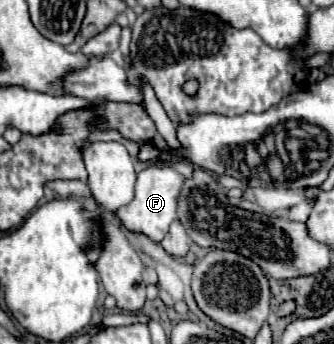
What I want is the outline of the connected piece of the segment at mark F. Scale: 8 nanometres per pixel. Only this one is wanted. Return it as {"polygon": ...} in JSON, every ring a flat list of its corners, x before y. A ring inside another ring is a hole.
{"polygon":[[149,165,143,171,139,171,137,183,135,183,135,197,129,205,125,205,117,211,117,219,123,223,123,227,127,231,141,233,141,235,149,237,151,241,159,243,165,237,165,233,169,231,169,225,177,219,177,197,179,197,181,187,183,187,181,173,177,173,175,169,169,169,169,167,159,169,155,165]]}

